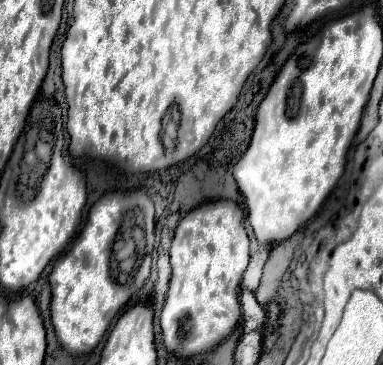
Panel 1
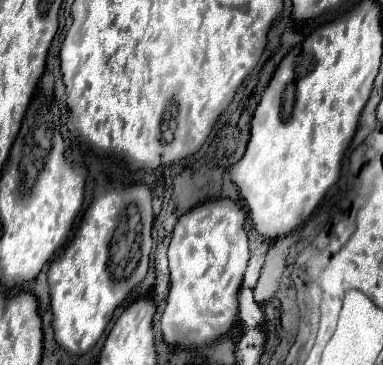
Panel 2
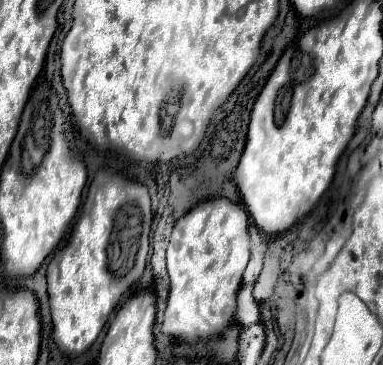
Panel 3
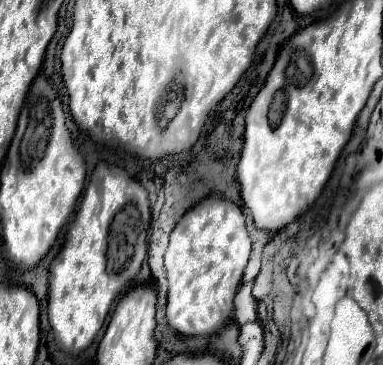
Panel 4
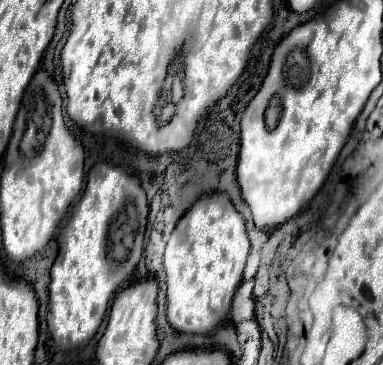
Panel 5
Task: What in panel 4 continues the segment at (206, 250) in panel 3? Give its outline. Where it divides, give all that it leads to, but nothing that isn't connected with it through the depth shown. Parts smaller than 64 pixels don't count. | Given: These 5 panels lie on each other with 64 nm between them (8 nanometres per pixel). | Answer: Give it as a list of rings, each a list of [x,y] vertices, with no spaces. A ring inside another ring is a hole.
[[[210,196],[190,208],[170,234],[166,250],[168,272],[168,326],[184,336],[206,336],[218,332],[234,310],[234,294],[250,256],[246,220],[234,202]]]

